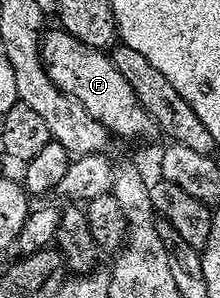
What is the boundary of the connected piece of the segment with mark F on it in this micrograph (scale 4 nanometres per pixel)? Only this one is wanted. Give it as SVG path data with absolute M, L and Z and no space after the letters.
M58 26L48 27L41 37L41 51L43 54L43 69L49 78L61 90L65 90L101 126L105 126L112 137L124 136L127 140L135 140L138 136L147 136L153 132L151 115L144 110L137 94L133 94L133 86L125 82L121 70L113 66L110 55L98 48L91 48L81 43L73 34L63 31Z

